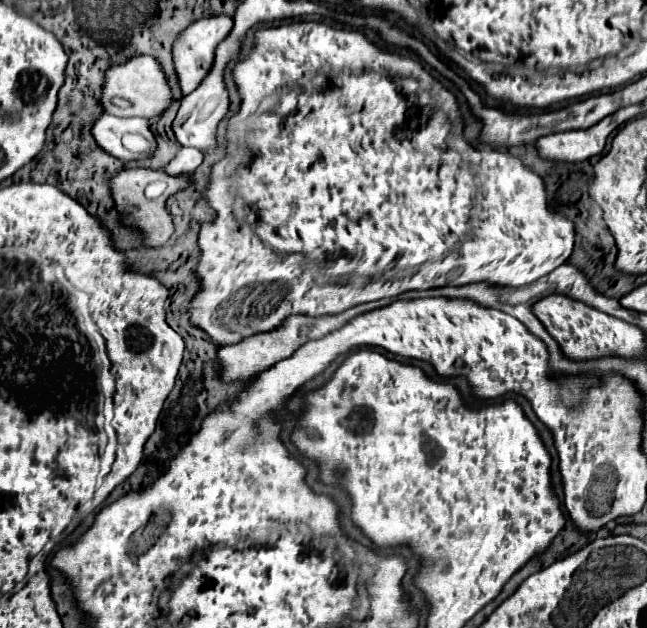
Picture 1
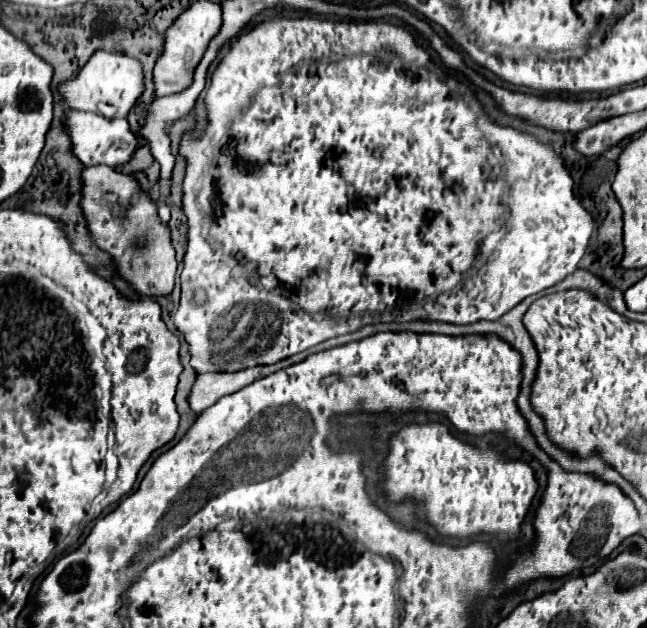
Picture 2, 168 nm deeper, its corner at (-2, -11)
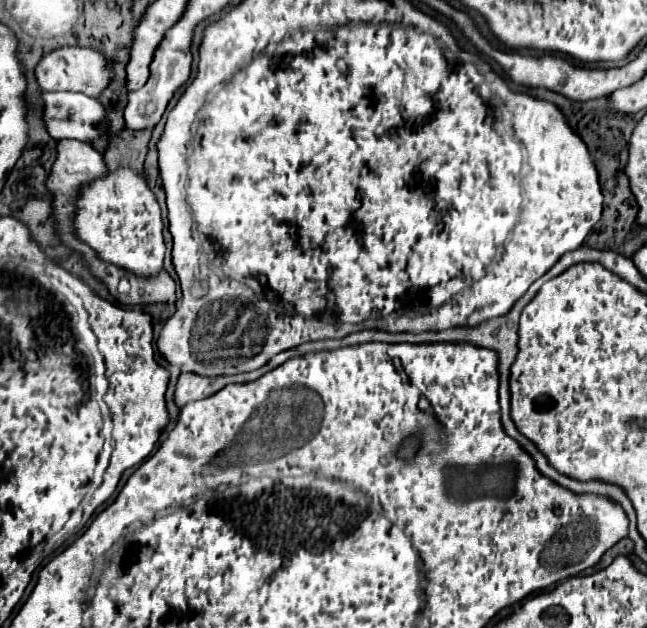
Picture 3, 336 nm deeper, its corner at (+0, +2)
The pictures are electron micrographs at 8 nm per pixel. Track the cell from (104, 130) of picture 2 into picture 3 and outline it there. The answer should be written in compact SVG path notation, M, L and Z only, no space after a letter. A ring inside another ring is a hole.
M42 92L42 102L44 102L42 120L46 124L48 134L54 140L72 138L80 142L92 142L102 134L100 124L106 122L106 110L96 98L90 98L78 92Z

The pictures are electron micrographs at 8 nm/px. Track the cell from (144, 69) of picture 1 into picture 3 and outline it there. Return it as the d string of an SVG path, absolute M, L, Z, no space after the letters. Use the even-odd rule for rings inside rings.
M64 46L58 50L52 50L46 54L38 66L36 66L36 82L42 90L70 90L70 92L82 92L86 96L96 98L112 78L110 68L106 66L104 54L92 48L80 48L80 46Z

